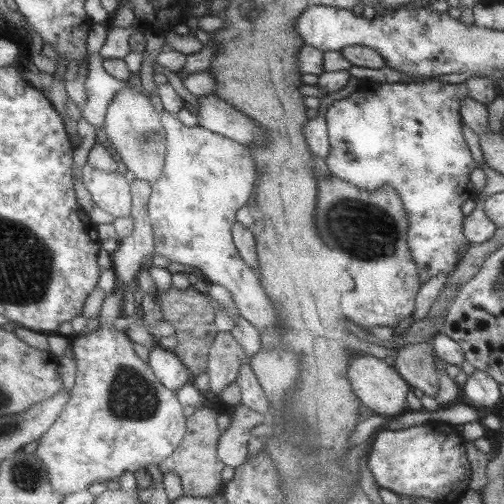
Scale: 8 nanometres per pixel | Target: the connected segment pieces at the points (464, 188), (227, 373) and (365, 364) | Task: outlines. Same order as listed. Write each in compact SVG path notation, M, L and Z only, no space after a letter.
M472 76L461 83L451 84L442 82L436 79L426 79L423 82L394 82L394 83L382 83L380 81L369 81L367 84L360 85L353 93L349 94L345 98L334 100L324 112L324 119L326 120L326 131L329 143L329 152L324 159L325 166L327 166L331 175L336 176L340 180L345 180L346 183L353 184L356 188L373 192L381 186L389 186L397 192L403 208L407 215L408 232L407 232L407 246L409 246L409 254L413 258L413 264L417 266L417 270L428 270L431 276L439 274L439 272L448 273L457 266L458 255L461 253L465 246L471 244L465 240L463 236L463 214L461 213L461 206L467 200L476 201L478 198L478 192L475 190L471 182L469 181L468 174L473 168L477 167L473 162L470 150L465 142L460 122L462 122L459 111L462 100L464 98L470 98L488 106L491 101L497 96L497 88L494 86L492 77Z
M218 332L208 350L208 395L218 395L237 378L245 358L244 348L229 332Z
M363 355L348 360L346 375L350 382L353 394L360 400L360 404L372 413L390 419L394 416L407 412L405 394L411 387L404 378L394 369L393 365L376 356Z

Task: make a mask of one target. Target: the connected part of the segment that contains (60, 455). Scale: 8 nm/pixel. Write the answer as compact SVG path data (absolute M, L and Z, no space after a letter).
M135 179L130 184L131 213L133 233L125 238L119 238L117 250L110 254L112 270L115 273L115 286L103 299L99 311L99 328L95 332L76 336L72 341L76 371L72 388L72 399L59 415L56 423L38 440L36 455L41 463L49 469L52 487L56 492L69 494L85 490L92 482L117 481L123 472L135 472L145 469L148 464L159 464L166 459L181 442L186 429L186 417L183 406L176 399L175 393L165 388L153 374L152 368L133 351L133 343L124 331L115 330L113 321L123 316L123 294L125 288L136 279L141 271L143 260L153 253L153 234L147 204L151 193L151 184Z

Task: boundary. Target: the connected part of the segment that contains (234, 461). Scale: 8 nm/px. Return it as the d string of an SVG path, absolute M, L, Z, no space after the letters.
M242 404L235 405L227 429L220 434L216 455L224 467L235 469L246 462L249 430L267 420L267 415L255 412Z

